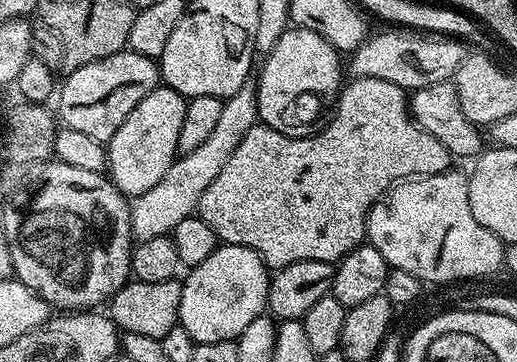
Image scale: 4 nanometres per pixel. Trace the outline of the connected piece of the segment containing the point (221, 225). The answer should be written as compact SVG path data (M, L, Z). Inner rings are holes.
M355 77L350 81L351 84L348 82L338 92L337 100L339 99L339 104L335 107L335 116L316 135L305 133L299 139L291 139L277 129L257 125L253 129L249 129L249 133L245 133L245 137L241 137L241 145L237 145L237 149L233 149L233 157L229 157L229 161L225 161L225 165L221 169L221 173L217 173L213 185L209 185L209 189L205 189L205 193L201 193L197 212L199 218L205 221L205 225L209 225L209 229L213 229L215 238L220 244L232 243L253 249L271 269L293 265L297 261L325 261L335 265L338 264L339 260L345 258L350 251L357 249L365 242L367 214L371 212L371 206L378 199L382 199L396 183L412 177L436 175L448 170L449 156L445 145L441 145L441 141L437 141L437 137L425 133L416 125L409 110L409 95L404 88L393 85L389 81L381 81L377 77L365 77L364 79Z

